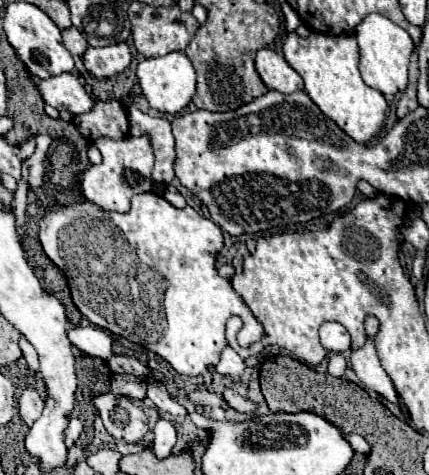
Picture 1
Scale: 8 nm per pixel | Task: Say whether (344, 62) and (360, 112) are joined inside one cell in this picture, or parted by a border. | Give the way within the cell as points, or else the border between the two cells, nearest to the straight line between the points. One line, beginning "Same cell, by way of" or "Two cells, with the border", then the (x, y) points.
Same cell, by way of (344, 73), (351, 92), (362, 107)

